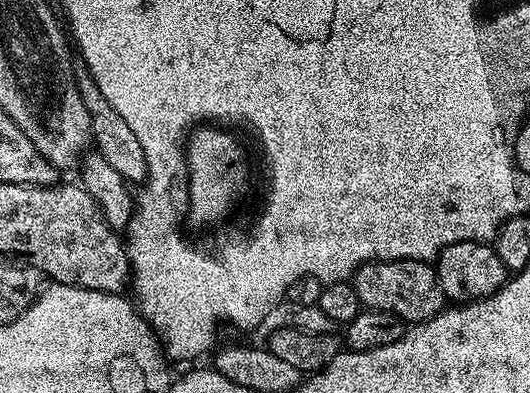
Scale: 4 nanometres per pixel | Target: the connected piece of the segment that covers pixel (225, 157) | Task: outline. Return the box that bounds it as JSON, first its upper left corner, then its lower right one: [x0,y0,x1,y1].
[184,125,246,223]

